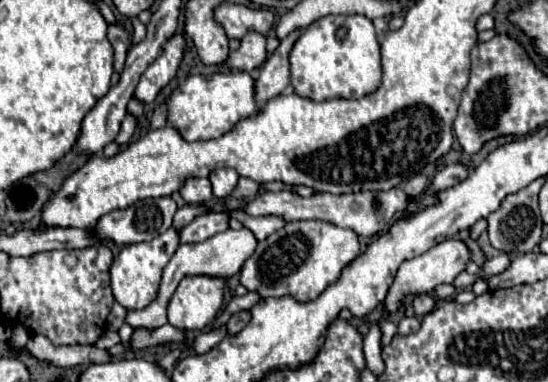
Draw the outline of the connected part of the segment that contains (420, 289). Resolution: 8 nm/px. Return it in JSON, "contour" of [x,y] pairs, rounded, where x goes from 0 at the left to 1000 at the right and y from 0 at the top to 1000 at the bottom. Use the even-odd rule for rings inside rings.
{"contour":[[[830,620],[812,626],[812,631],[805,631],[801,641],[794,641],[790,652],[783,652],[779,662],[739,683],[739,688],[728,699],[728,709],[724,709],[724,720],[721,720],[721,736],[717,736],[717,746],[714,746],[710,767],[706,767],[703,809],[706,809],[706,814],[724,814],[728,798],[732,798],[732,788],[735,788],[743,772],[790,767],[797,746],[827,741],[830,725],[834,725],[841,709],[849,709],[849,699],[852,699],[856,683],[859,683],[859,657],[856,657],[856,647],[852,647],[845,631],[830,626]]]}

